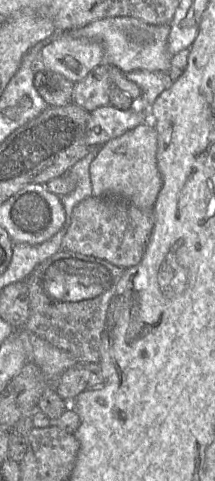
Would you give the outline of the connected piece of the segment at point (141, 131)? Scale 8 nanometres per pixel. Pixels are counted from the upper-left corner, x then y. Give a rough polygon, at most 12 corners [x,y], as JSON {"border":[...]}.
{"border":[[150,121],[106,142],[93,196],[153,210],[162,188]]}

